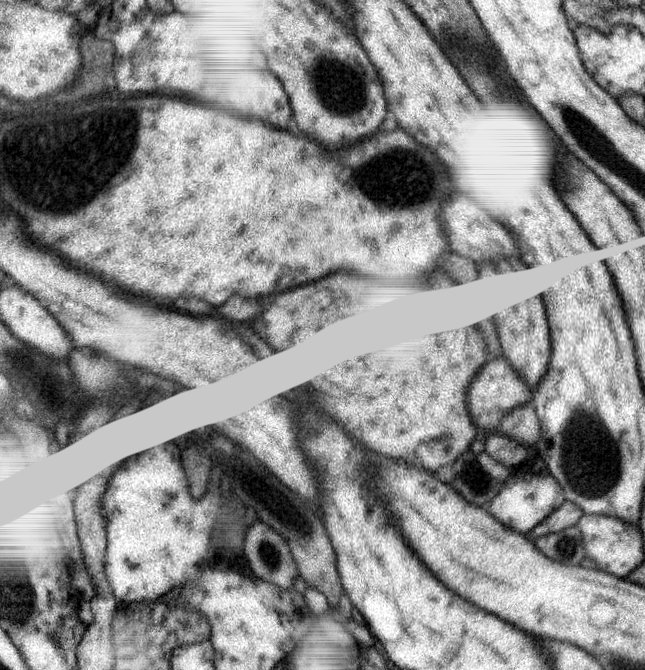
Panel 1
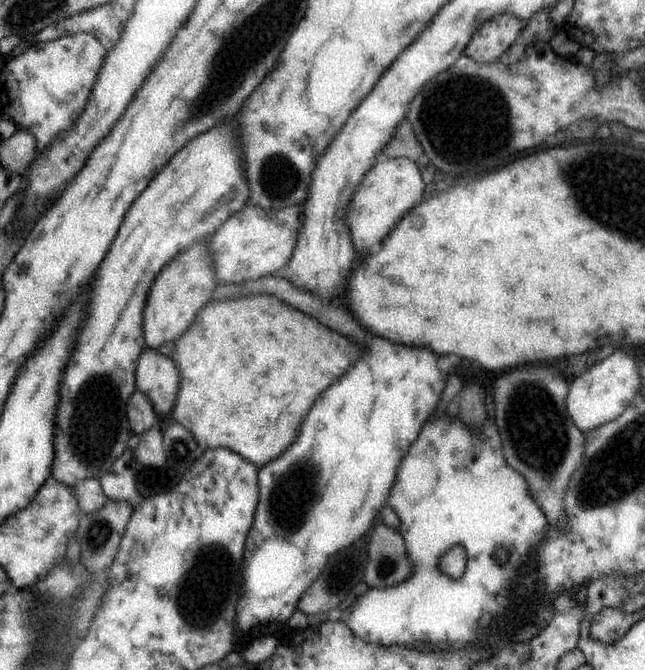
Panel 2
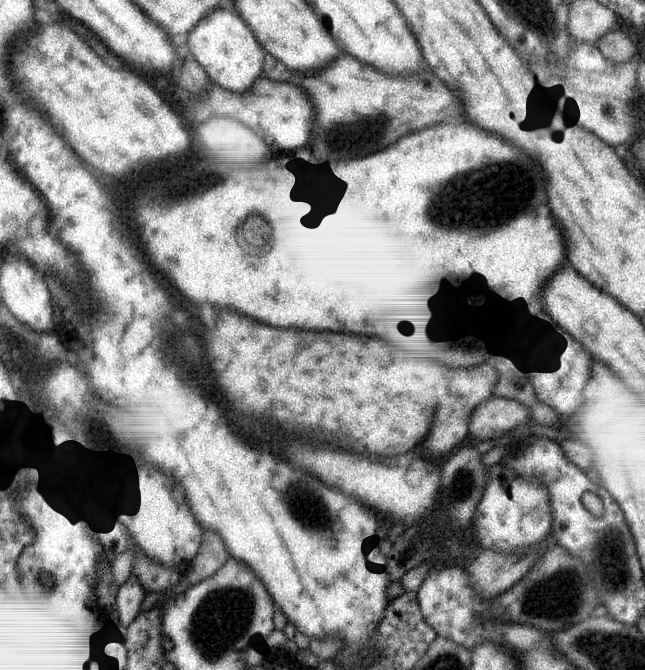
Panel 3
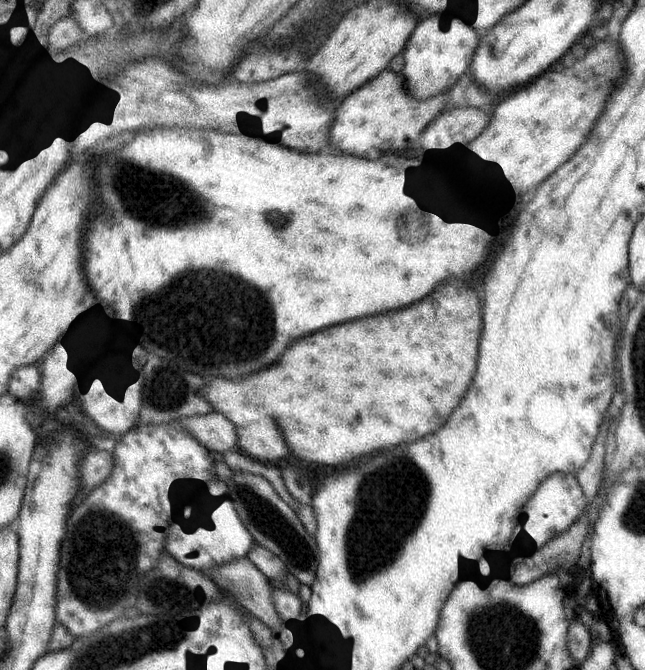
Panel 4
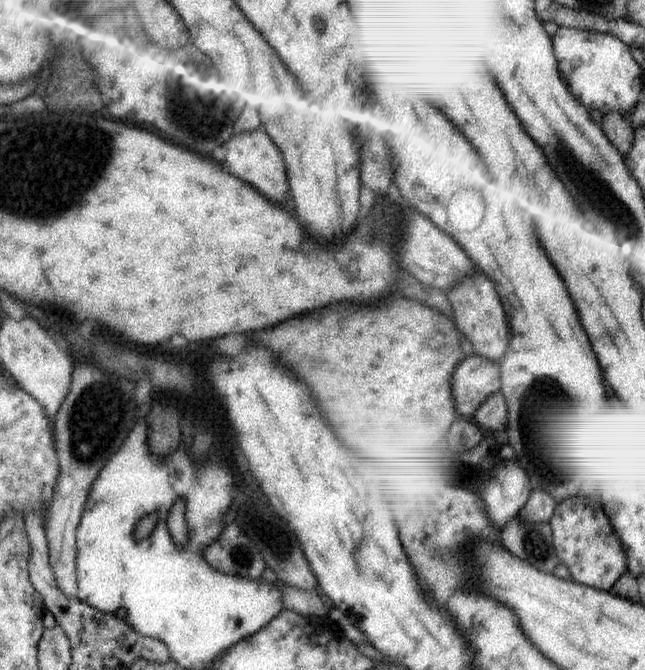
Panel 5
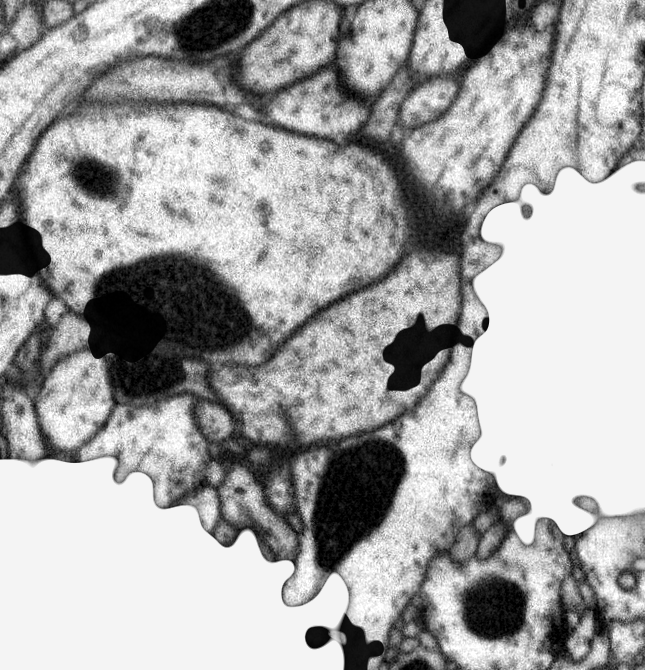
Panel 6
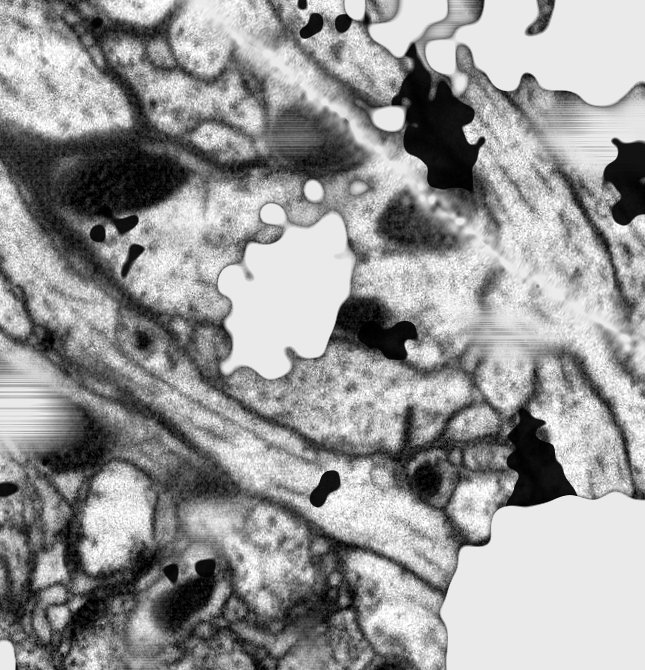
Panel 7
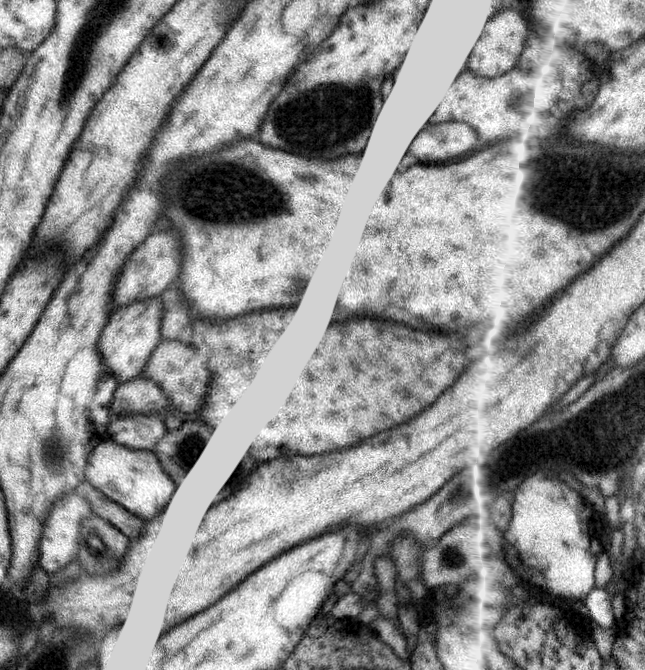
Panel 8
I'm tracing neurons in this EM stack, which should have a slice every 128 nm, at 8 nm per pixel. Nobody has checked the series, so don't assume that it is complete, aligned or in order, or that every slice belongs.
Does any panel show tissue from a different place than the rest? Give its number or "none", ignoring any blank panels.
none

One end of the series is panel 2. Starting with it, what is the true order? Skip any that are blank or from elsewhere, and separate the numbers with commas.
2, 5, 1, 8, 7, 3, 4, 6

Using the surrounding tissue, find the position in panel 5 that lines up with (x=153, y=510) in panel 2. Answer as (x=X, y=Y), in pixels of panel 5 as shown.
(x=483, y=506)

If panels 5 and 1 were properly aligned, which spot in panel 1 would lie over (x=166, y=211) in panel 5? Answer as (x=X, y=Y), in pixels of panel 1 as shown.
(x=186, y=180)

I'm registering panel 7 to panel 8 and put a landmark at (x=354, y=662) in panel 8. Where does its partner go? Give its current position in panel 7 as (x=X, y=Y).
(x=313, y=669)

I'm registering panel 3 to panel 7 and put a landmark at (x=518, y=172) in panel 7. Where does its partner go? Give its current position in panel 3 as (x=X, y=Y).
(x=559, y=166)

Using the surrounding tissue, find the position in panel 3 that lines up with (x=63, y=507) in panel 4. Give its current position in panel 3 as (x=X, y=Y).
(x=638, y=501)

